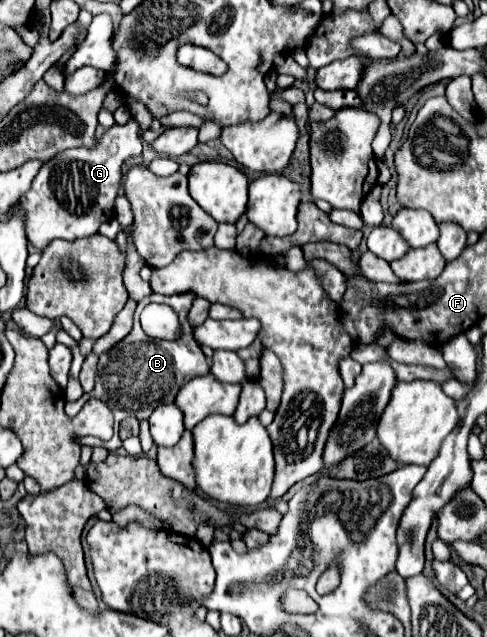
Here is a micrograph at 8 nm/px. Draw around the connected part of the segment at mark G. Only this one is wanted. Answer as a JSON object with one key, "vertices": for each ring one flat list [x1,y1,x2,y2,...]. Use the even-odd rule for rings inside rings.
{"vertices":[[129,120,125,126,115,124,103,134,103,138,97,140,97,144,93,148,65,150,41,166,29,192,19,200,21,208,25,208,25,214,27,214,27,240,37,250,43,250,55,238,73,242,79,238,93,236,93,234,97,234,97,230,103,222,113,218,113,214,115,214,113,204,115,204,115,198,117,198,117,192,121,186,121,178,123,178,121,166,127,158,139,156,143,150,137,132,139,132,139,124,135,120]]}

